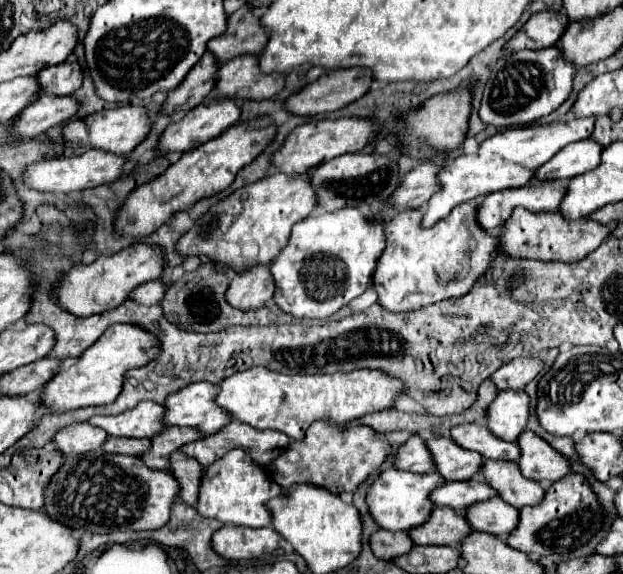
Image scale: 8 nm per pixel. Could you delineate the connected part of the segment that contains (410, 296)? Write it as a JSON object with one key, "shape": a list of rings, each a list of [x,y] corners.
{"shape":[[[479,199],[455,207],[429,229],[419,227],[421,211],[405,211],[385,225],[387,247],[373,273],[373,287],[381,307],[393,313],[415,311],[435,301],[465,295],[473,287],[475,279],[487,271],[491,253],[497,249],[497,239],[485,235],[475,223],[475,207],[479,207]]]}

